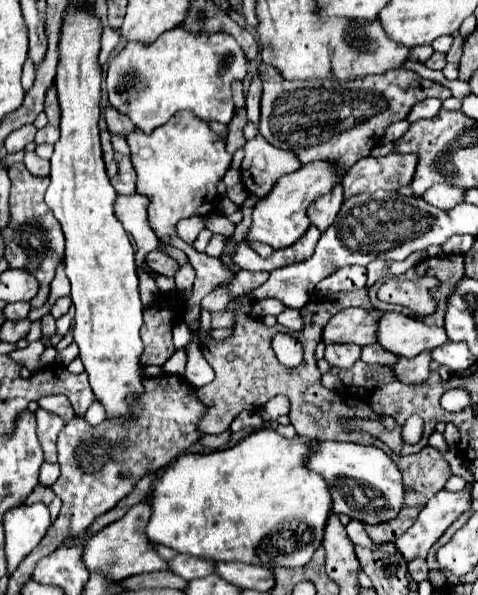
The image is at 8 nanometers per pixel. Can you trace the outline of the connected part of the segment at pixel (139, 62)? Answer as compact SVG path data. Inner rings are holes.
M174 28L160 34L154 42L126 42L112 58L106 76L110 106L126 114L134 126L144 132L166 124L178 110L190 110L198 118L228 124L234 116L232 82L242 80L248 70L248 60L226 32L188 32Z

